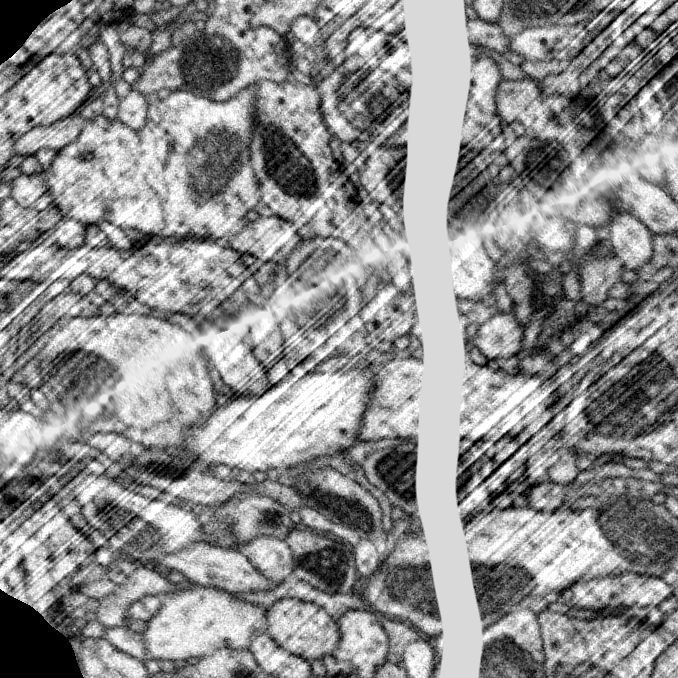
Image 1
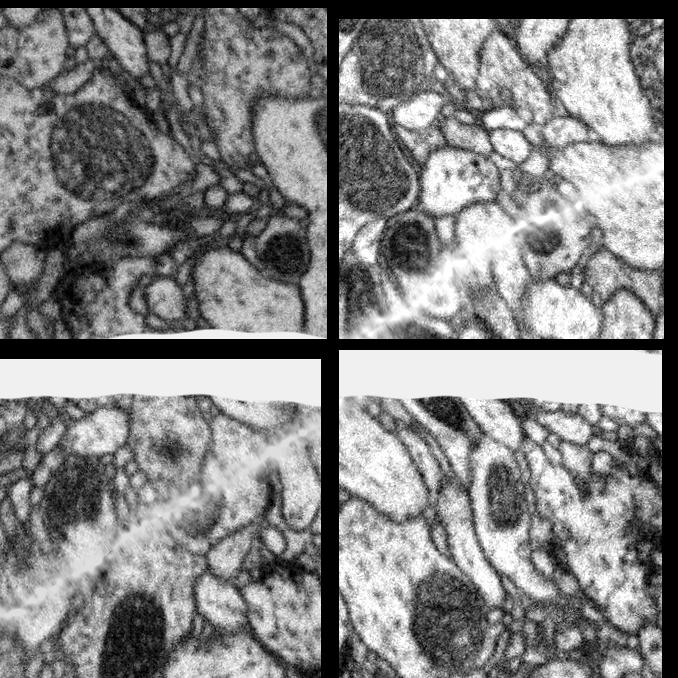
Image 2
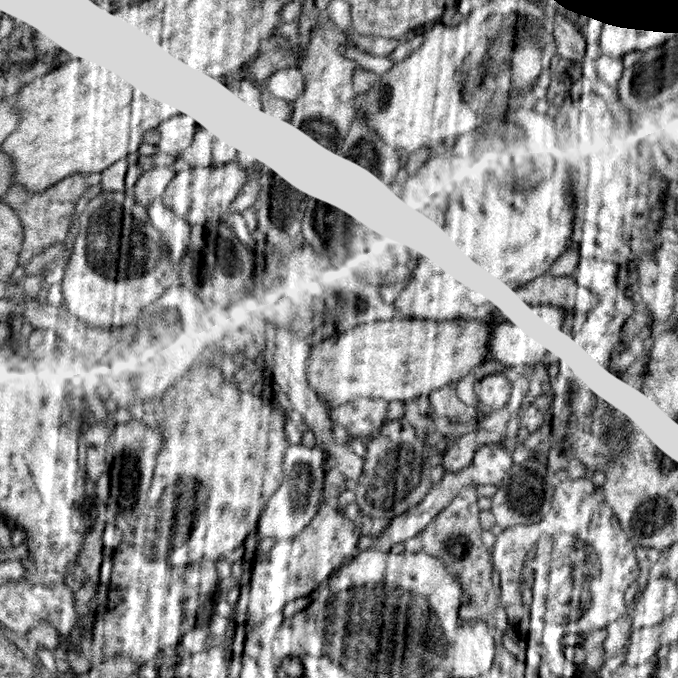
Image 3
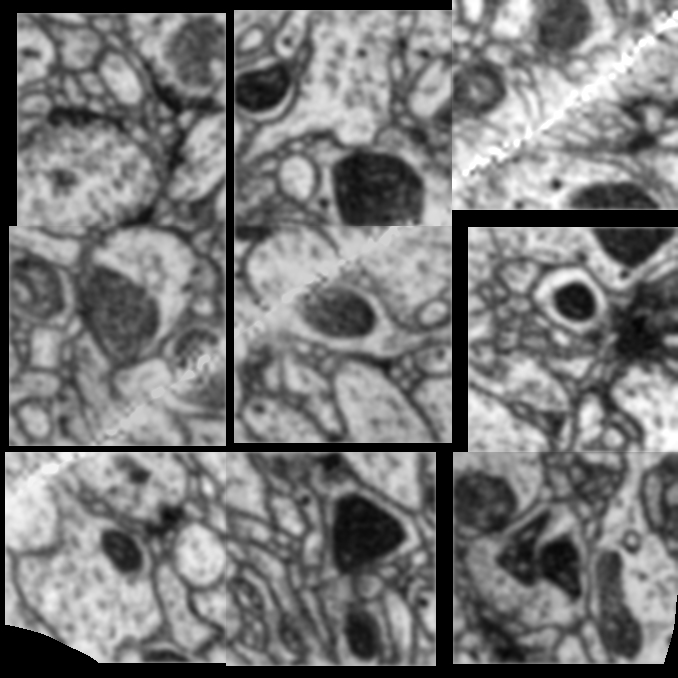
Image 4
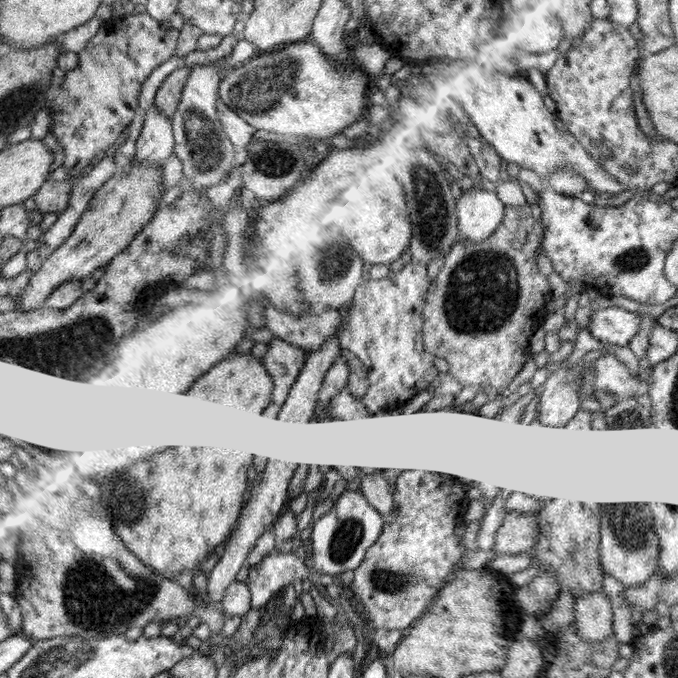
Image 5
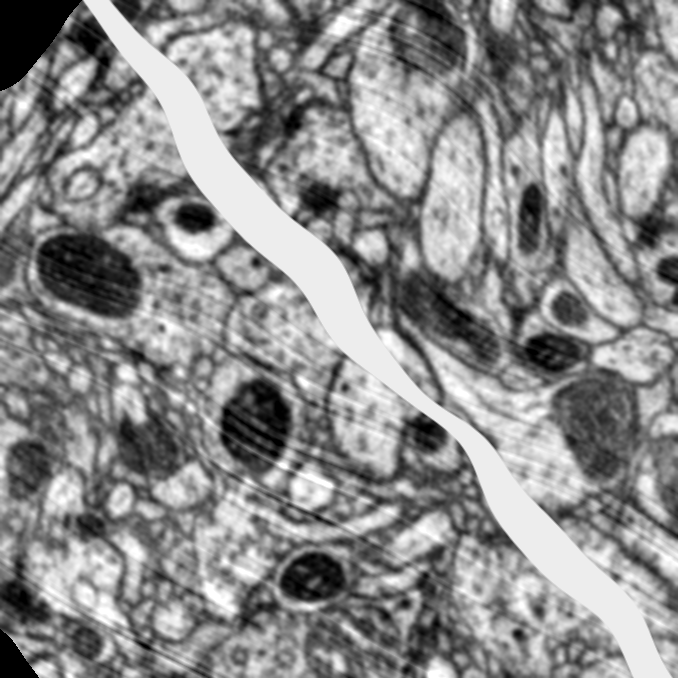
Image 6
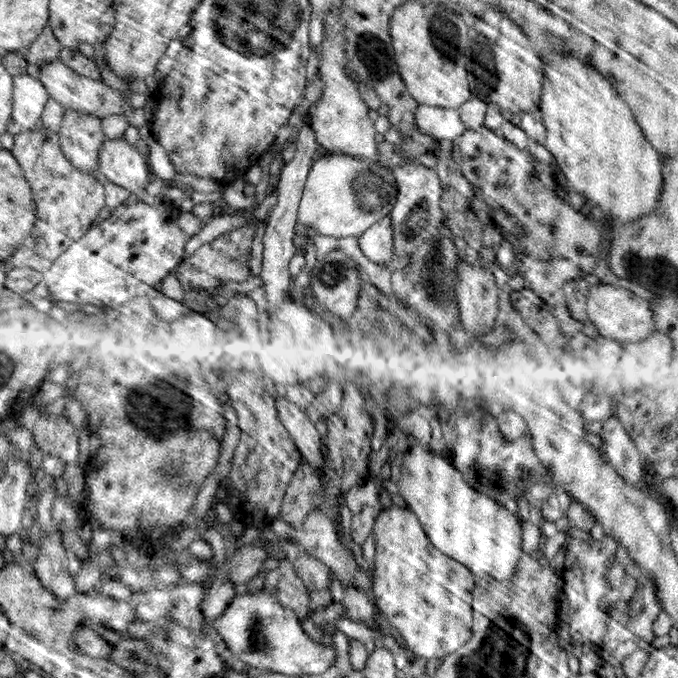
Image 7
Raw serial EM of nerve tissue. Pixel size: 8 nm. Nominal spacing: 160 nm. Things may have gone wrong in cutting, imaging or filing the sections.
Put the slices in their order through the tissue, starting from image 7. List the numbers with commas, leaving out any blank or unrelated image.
7, 5, 4, 6, 2, 1, 3

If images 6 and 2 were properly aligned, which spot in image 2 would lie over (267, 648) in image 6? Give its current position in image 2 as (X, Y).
(32, 208)

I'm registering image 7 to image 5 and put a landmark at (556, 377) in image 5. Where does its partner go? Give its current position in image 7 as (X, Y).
(58, 514)

